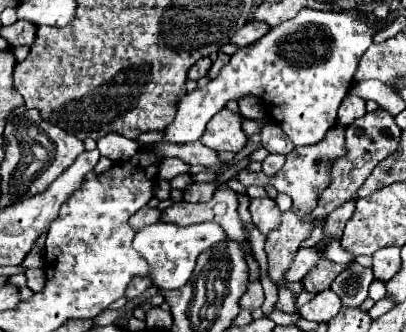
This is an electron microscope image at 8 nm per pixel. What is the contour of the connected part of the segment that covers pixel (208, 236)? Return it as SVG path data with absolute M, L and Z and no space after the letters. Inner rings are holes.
M155 222L137 232L137 236L133 240L133 248L139 254L143 254L143 258L149 262L151 280L157 288L177 290L189 280L189 276L195 268L197 256L221 240L225 240L225 230L217 224L177 226L177 224L167 224L167 222Z

